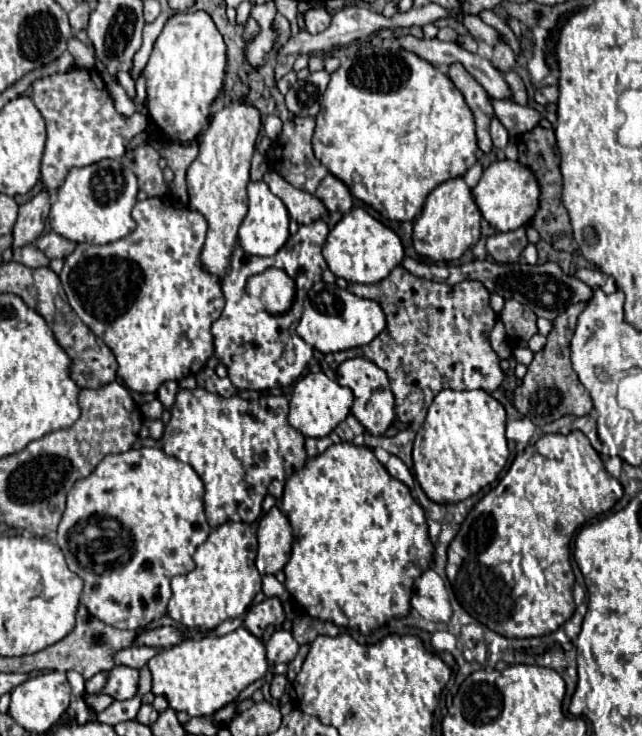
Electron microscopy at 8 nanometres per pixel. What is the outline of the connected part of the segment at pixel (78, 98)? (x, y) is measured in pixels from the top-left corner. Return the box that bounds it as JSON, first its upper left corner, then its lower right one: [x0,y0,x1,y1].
[31,67,149,193]

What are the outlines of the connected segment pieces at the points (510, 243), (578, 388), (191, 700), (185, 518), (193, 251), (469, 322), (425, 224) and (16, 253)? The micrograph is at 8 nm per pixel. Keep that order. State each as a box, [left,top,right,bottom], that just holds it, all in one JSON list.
[[487,225,529,263],[513,301,593,425],[149,627,269,717],[57,447,211,631],[59,195,225,393],[325,265,505,425],[413,177,481,263],[13,245,49,267]]

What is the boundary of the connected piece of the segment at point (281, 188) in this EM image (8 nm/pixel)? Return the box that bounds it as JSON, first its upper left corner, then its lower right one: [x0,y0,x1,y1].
[263,171,327,225]

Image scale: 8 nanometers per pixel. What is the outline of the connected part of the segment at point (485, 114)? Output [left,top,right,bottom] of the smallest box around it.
[449,63,493,153]

